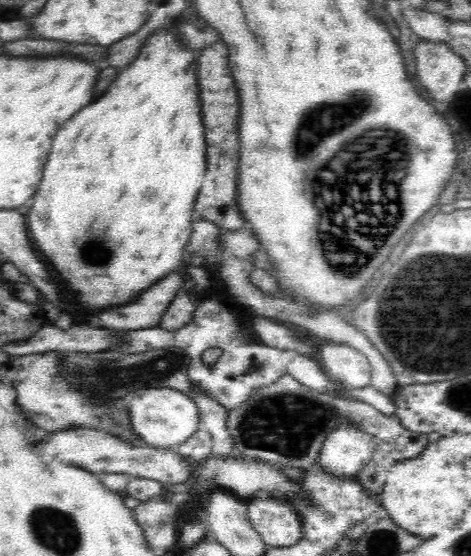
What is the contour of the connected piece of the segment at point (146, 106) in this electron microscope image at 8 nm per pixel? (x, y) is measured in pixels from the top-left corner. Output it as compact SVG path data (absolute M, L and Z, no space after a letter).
M172 29L154 31L140 47L136 61L132 61L128 67L124 67L124 71L120 71L116 81L112 81L112 87L108 87L106 93L102 97L98 97L96 101L92 101L86 109L80 109L80 113L76 113L76 117L70 117L58 129L58 133L54 137L52 151L48 155L48 163L44 167L44 177L42 177L40 189L36 191L32 209L26 216L27 229L30 232L32 245L36 245L36 249L50 261L54 271L66 283L68 291L74 295L76 305L80 305L80 307L102 309L106 305L128 303L132 299L138 299L144 289L156 285L156 281L159 282L162 277L180 267L184 249L188 248L191 238L192 212L207 168L206 134L204 134L200 95L198 95L200 89L198 89L198 81L196 81L196 57L198 57L198 53L192 51L190 47L186 47L182 41L178 41L174 37Z

